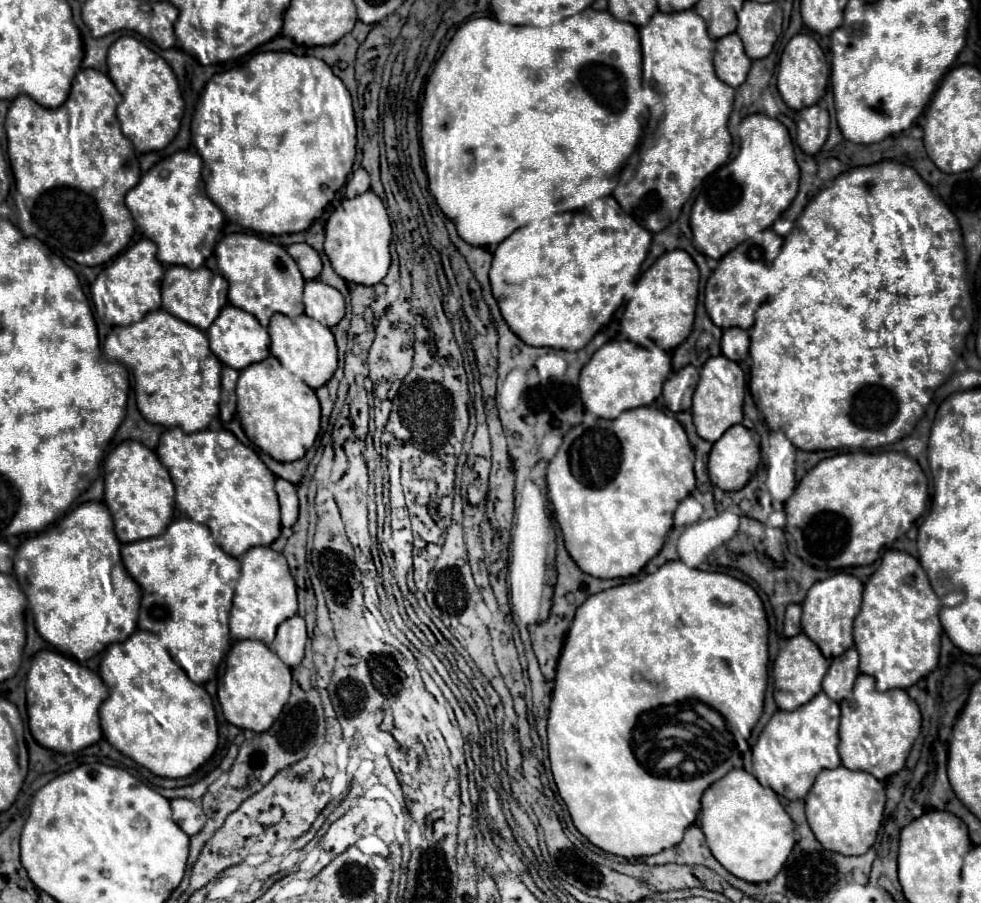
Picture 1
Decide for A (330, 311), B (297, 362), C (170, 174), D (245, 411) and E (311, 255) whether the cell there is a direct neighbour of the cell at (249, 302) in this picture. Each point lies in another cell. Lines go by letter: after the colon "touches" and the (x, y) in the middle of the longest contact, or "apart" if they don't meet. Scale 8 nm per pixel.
A: touches (302, 295)
B: touches (282, 314)
C: touches (216, 243)
D: apart
E: touches (296, 264)

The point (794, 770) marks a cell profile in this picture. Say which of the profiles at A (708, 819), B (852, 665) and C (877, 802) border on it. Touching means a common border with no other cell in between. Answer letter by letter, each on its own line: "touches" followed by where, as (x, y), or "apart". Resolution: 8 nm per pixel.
A: touches (765, 786)
B: touches (830, 697)
C: touches (818, 774)

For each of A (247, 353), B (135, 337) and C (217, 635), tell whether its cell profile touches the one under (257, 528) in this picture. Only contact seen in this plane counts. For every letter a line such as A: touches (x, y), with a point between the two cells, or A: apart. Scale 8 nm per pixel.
A: apart
B: touches (188, 432)
C: touches (214, 536)

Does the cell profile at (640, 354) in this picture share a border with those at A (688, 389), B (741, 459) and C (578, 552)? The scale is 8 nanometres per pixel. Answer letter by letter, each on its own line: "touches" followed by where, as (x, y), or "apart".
A: touches (663, 384)
B: apart
C: touches (623, 412)

